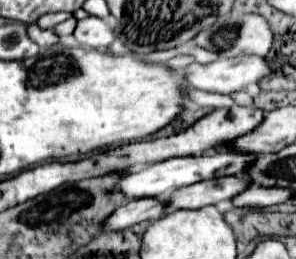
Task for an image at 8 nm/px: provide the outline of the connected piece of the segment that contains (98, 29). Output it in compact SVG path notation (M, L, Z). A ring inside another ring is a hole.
M95 16L77 20L77 28L75 28L73 36L79 42L79 46L87 46L87 48L95 48L95 50L105 50L115 40L111 24L101 18L95 18Z

